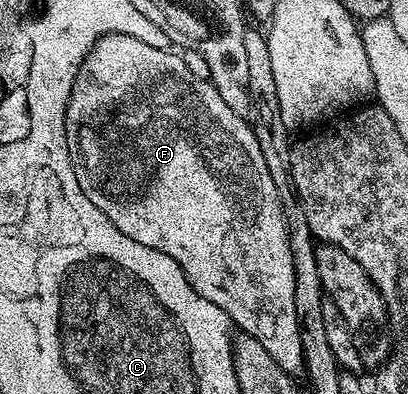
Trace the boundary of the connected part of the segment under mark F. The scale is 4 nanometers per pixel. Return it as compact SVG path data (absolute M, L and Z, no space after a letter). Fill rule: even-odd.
M111 32L96 39L78 70L66 106L64 129L68 157L74 166L78 186L82 186L86 198L90 198L90 202L94 202L94 206L98 206L98 210L102 210L102 214L106 214L106 218L110 218L110 222L114 222L114 226L126 234L126 238L134 238L134 242L142 242L142 246L150 246L150 250L162 250L162 254L170 254L170 258L182 266L182 274L186 274L190 286L194 286L194 290L198 290L206 302L214 302L214 306L222 309L241 333L258 338L266 354L270 354L270 358L274 358L274 362L278 362L284 372L303 373L300 316L294 310L294 258L290 254L290 238L278 189L270 178L270 170L266 170L266 158L262 158L262 150L258 150L258 138L254 138L251 123L245 117L234 114L234 110L222 102L211 80L194 78L194 74L186 70L183 55L175 56L168 48L149 46L138 38L130 38L130 34Z

